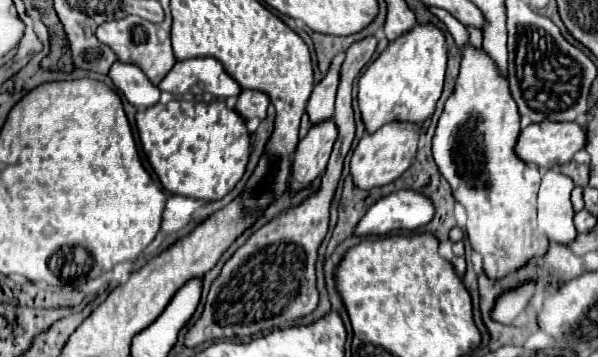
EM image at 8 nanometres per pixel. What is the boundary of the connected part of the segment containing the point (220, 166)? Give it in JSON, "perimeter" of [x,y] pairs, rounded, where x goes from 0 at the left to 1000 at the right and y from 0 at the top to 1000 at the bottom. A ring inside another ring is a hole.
{"perimeter":[[[288,277],[281,294],[261,289],[247,305],[234,305],[227,317],[227,356],[234,378],[237,417],[264,490],[268,513],[276,535],[311,546],[324,557],[371,557],[378,541],[391,529],[391,518],[405,501],[415,457],[418,429],[418,373],[411,361],[408,328],[401,317],[378,300],[375,283],[308,283],[308,277]]]}

